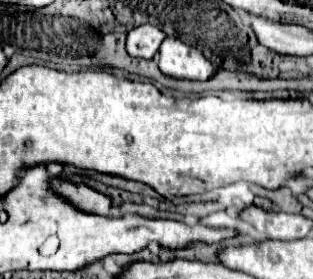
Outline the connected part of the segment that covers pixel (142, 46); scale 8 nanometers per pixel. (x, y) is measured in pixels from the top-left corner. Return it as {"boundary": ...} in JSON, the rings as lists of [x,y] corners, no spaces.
{"boundary":[[[140,25],[128,33],[126,51],[136,59],[152,59],[166,35],[154,25]]]}

